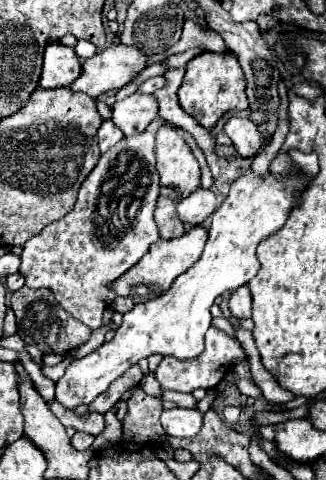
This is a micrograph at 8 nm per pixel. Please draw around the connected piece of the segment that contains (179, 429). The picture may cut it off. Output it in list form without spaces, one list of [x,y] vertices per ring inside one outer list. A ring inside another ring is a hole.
[[[172,408],[162,412],[160,422],[168,436],[190,438],[202,428],[202,414],[196,408]]]

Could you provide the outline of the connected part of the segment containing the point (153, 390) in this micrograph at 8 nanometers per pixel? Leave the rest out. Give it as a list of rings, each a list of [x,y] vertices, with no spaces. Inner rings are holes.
[[[154,374],[144,376],[144,378],[142,378],[142,382],[140,382],[140,386],[142,386],[142,390],[144,390],[146,394],[150,394],[150,396],[154,396],[154,398],[162,398],[162,388],[158,386],[158,382],[156,382]]]

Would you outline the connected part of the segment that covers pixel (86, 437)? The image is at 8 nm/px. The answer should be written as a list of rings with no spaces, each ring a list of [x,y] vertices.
[[[76,432],[76,434],[72,436],[72,446],[74,446],[76,450],[88,450],[88,448],[94,444],[94,438],[96,438],[96,436],[92,436],[92,434]]]

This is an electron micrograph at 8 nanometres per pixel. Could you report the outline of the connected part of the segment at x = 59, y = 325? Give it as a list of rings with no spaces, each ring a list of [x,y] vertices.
[[[22,286],[18,292],[12,294],[10,308],[16,314],[16,324],[18,324],[18,336],[26,344],[38,346],[44,354],[64,354],[72,348],[82,346],[90,338],[90,328],[78,322],[72,314],[68,314],[54,298],[54,294],[46,288],[34,290],[28,286]]]

